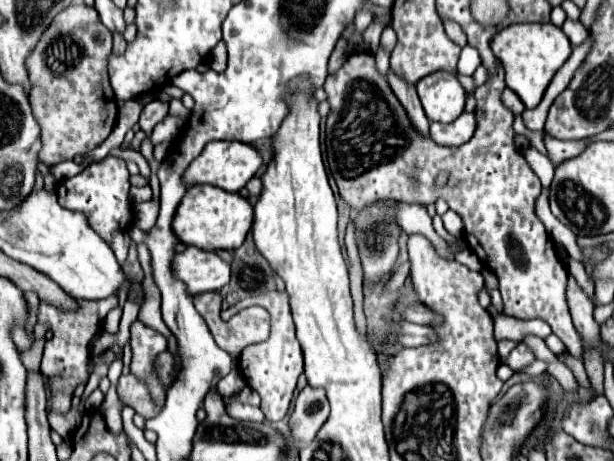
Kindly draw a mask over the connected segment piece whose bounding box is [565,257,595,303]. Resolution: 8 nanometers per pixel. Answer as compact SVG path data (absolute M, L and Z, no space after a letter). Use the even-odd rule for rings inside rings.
M567 257L567 259L565 260L565 264L568 268L569 274L576 279L576 281L582 287L584 292L588 295L588 297L594 303L595 287L591 278L588 277L585 267L580 262L570 257Z

